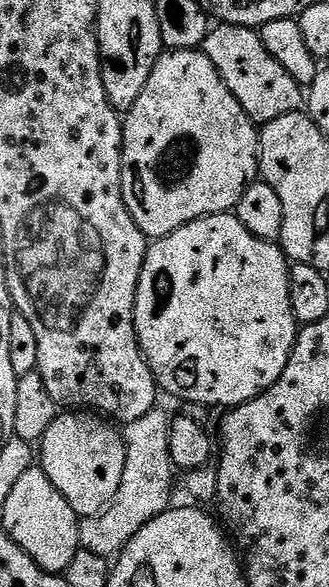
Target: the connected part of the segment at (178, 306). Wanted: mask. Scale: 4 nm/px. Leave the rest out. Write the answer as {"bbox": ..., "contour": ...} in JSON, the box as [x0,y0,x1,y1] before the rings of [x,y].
{"bbox":[135,213,297,409],"contour":[[[233,213],[226,215],[206,215],[204,219],[193,221],[163,239],[154,240],[148,246],[147,256],[141,269],[141,277],[137,285],[135,298],[135,332],[139,338],[139,348],[147,358],[147,364],[153,374],[160,392],[168,391],[187,403],[200,403],[203,407],[223,407],[230,409],[239,407],[257,398],[262,391],[267,391],[281,377],[285,365],[289,361],[291,351],[295,347],[297,324],[293,317],[293,309],[289,301],[289,273],[291,263],[278,242],[261,237],[253,237],[245,225]]]}

